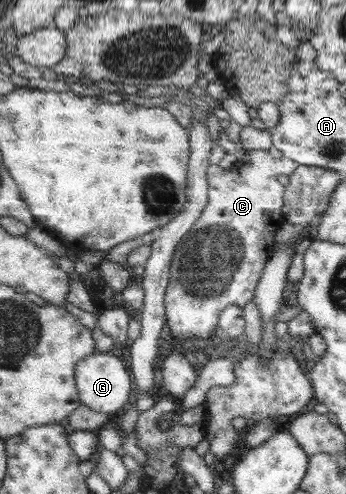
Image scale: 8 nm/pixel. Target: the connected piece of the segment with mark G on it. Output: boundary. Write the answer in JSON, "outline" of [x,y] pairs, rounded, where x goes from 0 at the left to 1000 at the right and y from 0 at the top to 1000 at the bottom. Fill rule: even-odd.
{"outline":[[[280,709],[246,729],[234,729],[220,745],[220,771],[237,816],[275,832],[324,838],[373,816],[379,783],[384,783],[379,759],[373,759],[361,735],[321,713]]]}

